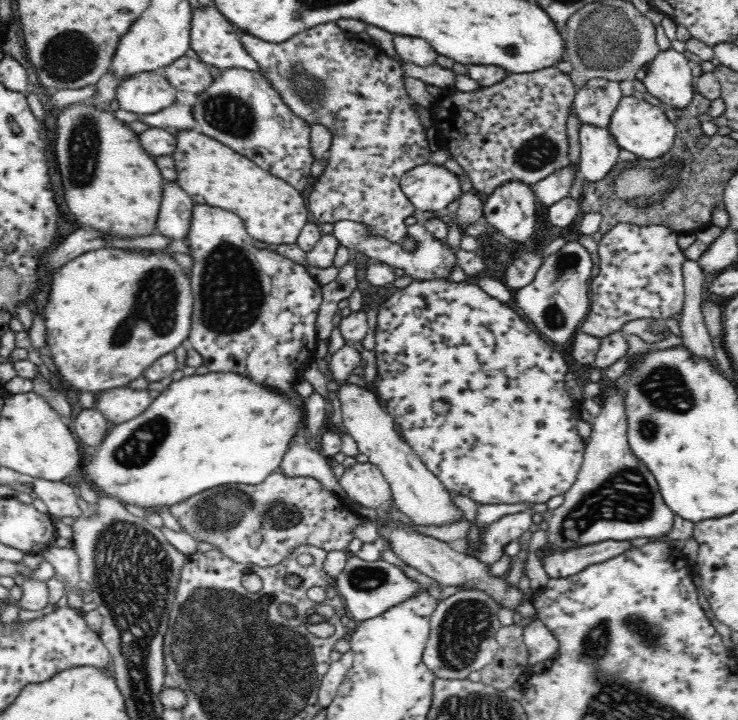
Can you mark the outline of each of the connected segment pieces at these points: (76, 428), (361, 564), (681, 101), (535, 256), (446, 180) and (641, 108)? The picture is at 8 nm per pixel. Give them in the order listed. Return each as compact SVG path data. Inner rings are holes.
M94 407L82 410L72 422L74 423L72 430L86 447L100 447L111 427L109 421Z
M352 554L346 562L346 568L342 570L342 574L338 576L338 580L335 582L338 594L344 596L347 612L351 612L351 616L358 623L380 616L386 610L390 610L390 608L406 602L406 600L412 600L418 594L424 594L427 591L432 592L430 589L426 589L422 582L408 576L396 564L384 561L381 558L367 562Z
M669 49L661 51L647 65L646 75L643 83L652 96L659 98L664 105L670 104L672 107L685 107L694 96L692 86L694 85L692 74L692 62L684 54Z
M533 247L532 252L522 254L506 270L504 283L511 291L518 292L534 280L543 261L537 250L538 247Z
M434 163L422 164L406 172L401 188L421 212L438 212L456 202L464 192L454 171Z
M638 94L620 99L610 118L608 130L620 148L634 152L640 159L657 159L662 156L671 149L676 134L674 123L670 121L663 106L654 105Z

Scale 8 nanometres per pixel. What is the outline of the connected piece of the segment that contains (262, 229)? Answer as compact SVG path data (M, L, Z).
M198 129L182 130L182 132L176 133L176 139L178 139L178 148L176 148L172 157L174 157L176 171L178 171L177 184L180 189L194 195L198 203L220 207L237 214L243 220L247 233L256 241L260 240L260 242L274 244L275 246L296 244L301 230L308 222L307 199L303 193L286 180L270 174L249 158L202 134Z

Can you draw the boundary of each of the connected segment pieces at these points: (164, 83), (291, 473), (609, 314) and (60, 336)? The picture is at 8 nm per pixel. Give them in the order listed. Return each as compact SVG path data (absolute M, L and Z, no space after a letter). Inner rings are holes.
M163 70L144 71L122 79L115 90L119 109L138 114L154 114L176 101L177 90Z
M301 427L299 434L292 440L291 448L282 460L279 472L286 478L296 478L296 476L314 477L318 479L326 489L334 491L342 502L348 504L346 491L334 477L328 466L329 460L321 452L314 452L306 444L304 437L306 428Z
M620 223L602 236L598 244L600 258L599 274L589 283L590 308L580 326L580 330L606 338L614 332L622 332L624 324L642 318L655 318L665 321L674 314L680 314L685 301L685 288L681 264L684 262L683 249L679 245L677 233L662 225L641 226Z
M106 247L85 252L76 258L70 259L70 262L63 264L57 269L57 273L53 276L49 300L50 302L47 302L45 307L45 325L48 328L47 348L50 349L51 357L59 368L61 379L66 380L68 385L71 384L74 388L83 392L89 391L99 394L108 389L124 387L131 380L142 376L144 370L151 364L154 364L155 360L158 360L161 356L166 356L170 352L174 352L182 344L187 344L190 336L194 295L192 295L192 287L190 286L189 272L183 269L173 253L164 253L164 251L159 250L149 251L146 249L137 250L116 247Z

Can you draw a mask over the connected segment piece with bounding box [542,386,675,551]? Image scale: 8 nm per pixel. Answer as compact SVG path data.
M612 386L606 394L606 400L604 400L604 405L600 415L593 419L591 441L585 448L585 454L583 457L582 469L578 472L576 482L572 485L572 488L563 494L564 502L563 504L554 509L550 518L546 519L545 527L547 527L549 540L546 547L542 551L547 551L547 549L565 549L565 548L576 548L582 545L596 544L597 542L602 542L604 540L634 540L634 538L651 538L651 540L662 541L664 538L668 537L670 532L672 532L675 523L675 512L670 509L663 499L662 493L660 492L660 487L658 486L658 481L654 477L654 473L649 470L646 464L642 460L639 460L638 456L631 451L630 441L628 441L629 436L629 423L628 423L628 412L627 412L627 390L625 388L617 388L617 386Z

